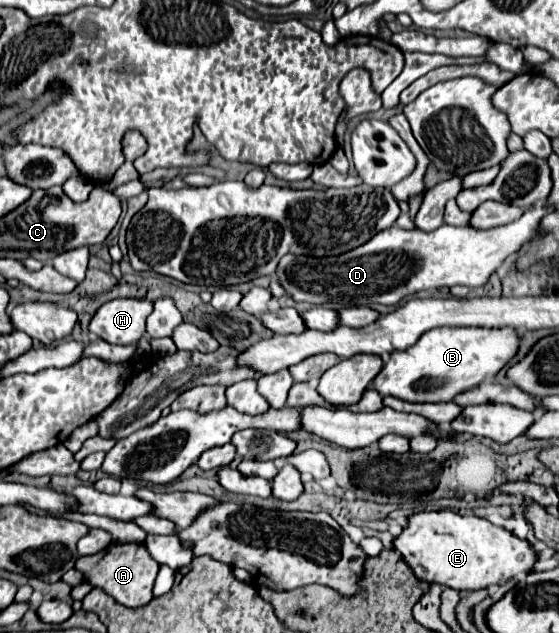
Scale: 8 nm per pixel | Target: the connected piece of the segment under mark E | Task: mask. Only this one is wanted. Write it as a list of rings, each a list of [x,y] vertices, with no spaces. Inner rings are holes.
[[[439,510],[411,514],[407,520],[409,522],[403,532],[393,540],[393,550],[399,552],[403,562],[407,562],[419,580],[429,584],[435,582],[467,592],[481,590],[517,574],[531,572],[537,560],[537,554],[527,540],[519,540],[515,534],[485,518]]]

